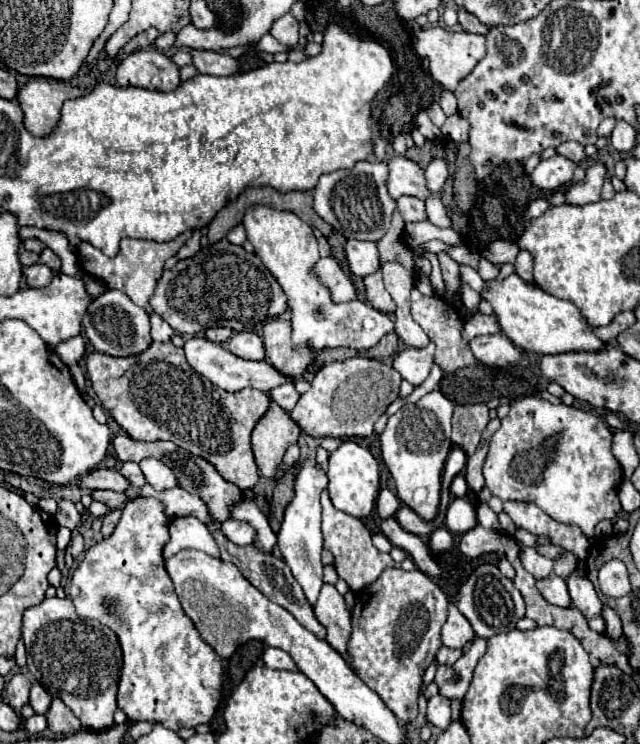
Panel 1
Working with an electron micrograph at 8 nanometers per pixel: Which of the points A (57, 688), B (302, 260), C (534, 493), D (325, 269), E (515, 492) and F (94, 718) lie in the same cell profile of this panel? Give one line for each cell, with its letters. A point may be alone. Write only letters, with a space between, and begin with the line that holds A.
A F
B
C E
D

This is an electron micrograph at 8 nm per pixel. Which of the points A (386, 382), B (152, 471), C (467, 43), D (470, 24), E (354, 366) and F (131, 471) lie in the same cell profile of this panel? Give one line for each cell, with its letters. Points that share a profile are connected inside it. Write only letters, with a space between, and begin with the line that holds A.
A E
B
C
D
F

